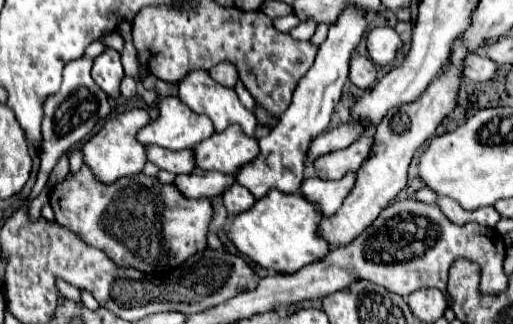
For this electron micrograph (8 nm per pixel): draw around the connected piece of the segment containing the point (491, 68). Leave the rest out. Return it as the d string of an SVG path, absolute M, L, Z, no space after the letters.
M474 52L474 54L466 54L464 58L464 68L462 68L462 74L466 80L474 80L474 82L486 82L494 76L496 72L496 64L480 54L480 52Z

